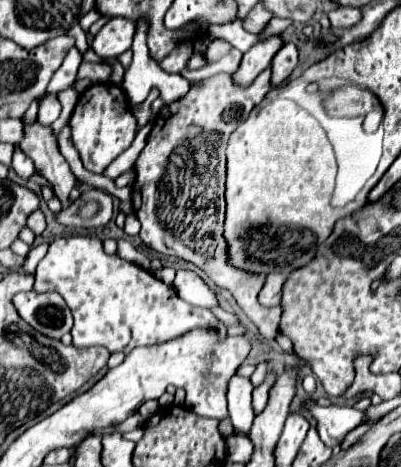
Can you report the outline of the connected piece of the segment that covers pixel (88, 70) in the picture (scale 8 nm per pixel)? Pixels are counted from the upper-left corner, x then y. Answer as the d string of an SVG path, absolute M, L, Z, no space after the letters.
M82 63L78 69L78 79L88 77L92 83L104 83L112 75L112 65L108 63Z

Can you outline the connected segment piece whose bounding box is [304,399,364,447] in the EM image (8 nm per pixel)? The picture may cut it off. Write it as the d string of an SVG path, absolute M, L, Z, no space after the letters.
M308 399L304 405L316 419L320 439L328 447L334 447L336 443L340 443L346 437L346 433L352 431L354 427L358 427L364 419L364 413L358 409L352 409L352 407L338 407L338 405L320 407L312 399Z

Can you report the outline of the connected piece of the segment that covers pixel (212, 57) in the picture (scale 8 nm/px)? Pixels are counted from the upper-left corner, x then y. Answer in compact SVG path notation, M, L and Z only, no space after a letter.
M214 39L214 41L208 45L208 49L206 49L206 57L208 57L210 63L214 63L214 61L222 59L224 55L228 55L230 49L232 49L232 45L230 45L228 41L224 41L224 39Z

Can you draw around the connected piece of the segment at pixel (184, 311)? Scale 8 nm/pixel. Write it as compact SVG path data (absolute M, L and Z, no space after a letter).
M72 235L72 237L58 237L56 241L52 241L46 257L36 267L34 291L36 293L56 291L64 297L64 301L70 307L72 317L74 317L74 327L72 327L72 345L74 347L102 345L110 353L122 351L124 355L128 355L134 347L162 345L170 339L182 337L184 333L190 333L200 327L216 329L216 333L220 333L220 339L226 337L226 325L210 309L188 305L184 299L178 297L174 287L156 279L150 271L144 271L138 265L128 263L118 255L108 255L102 249L102 241L98 237Z

